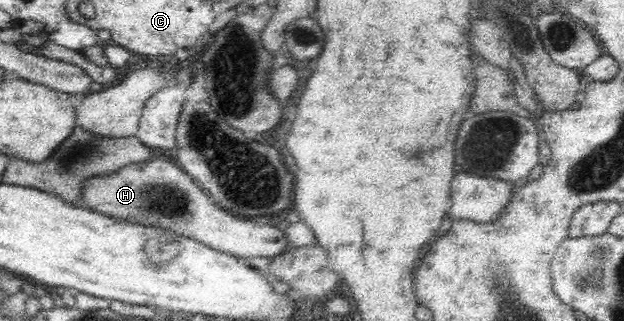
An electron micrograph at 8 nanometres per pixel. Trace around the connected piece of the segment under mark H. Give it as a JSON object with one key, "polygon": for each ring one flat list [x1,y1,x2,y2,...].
{"polygon":[[173,159,133,163,109,177,89,179,83,197,74,203,121,220,171,230,246,261,252,257,271,259,289,247,281,227,238,218,221,209]]}

